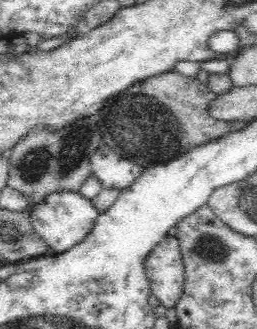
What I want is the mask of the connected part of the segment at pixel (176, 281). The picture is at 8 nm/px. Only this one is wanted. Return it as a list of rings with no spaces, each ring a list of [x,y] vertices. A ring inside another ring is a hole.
[[[165,235],[151,250],[145,261],[145,274],[152,295],[165,308],[175,307],[183,294],[186,281],[179,239],[176,236]]]

